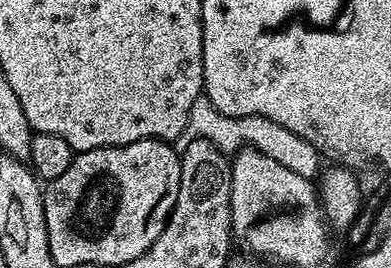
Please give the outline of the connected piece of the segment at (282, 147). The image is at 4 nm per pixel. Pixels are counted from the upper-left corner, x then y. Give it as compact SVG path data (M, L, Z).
M205 94L199 96L196 102L192 102L192 110L188 114L188 132L191 137L212 142L220 151L227 154L233 154L245 146L268 154L268 158L276 158L280 166L288 166L288 170L296 170L296 174L301 176L314 178L320 172L319 152L304 138L300 138L300 134L292 134L292 130L284 130L284 126L268 118L220 114L220 110L212 106L212 102Z

